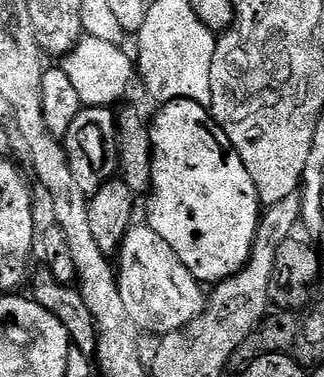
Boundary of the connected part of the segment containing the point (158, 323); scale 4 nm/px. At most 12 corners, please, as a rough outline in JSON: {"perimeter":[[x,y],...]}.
{"perimeter":[[148,226],[130,228],[119,294],[157,338],[205,311],[207,292]]}

